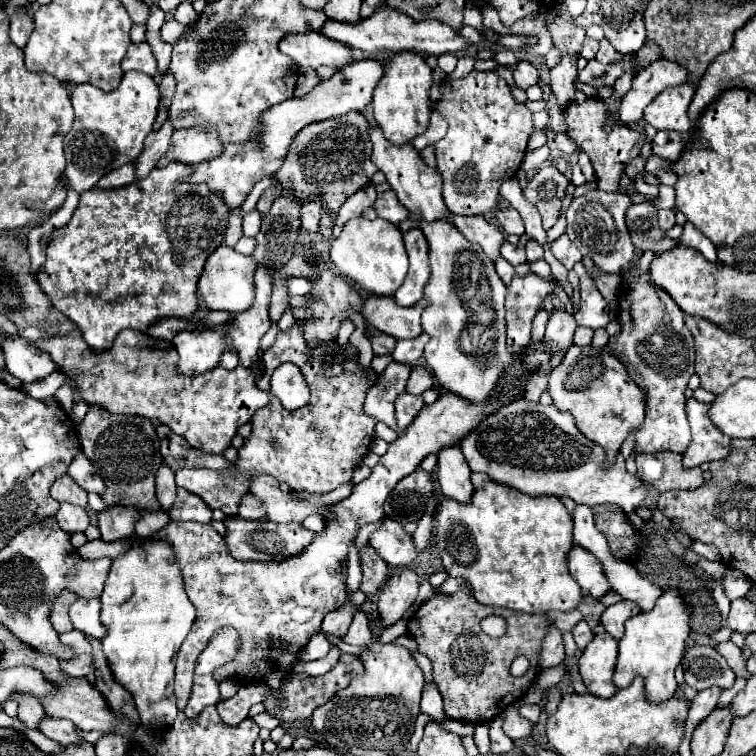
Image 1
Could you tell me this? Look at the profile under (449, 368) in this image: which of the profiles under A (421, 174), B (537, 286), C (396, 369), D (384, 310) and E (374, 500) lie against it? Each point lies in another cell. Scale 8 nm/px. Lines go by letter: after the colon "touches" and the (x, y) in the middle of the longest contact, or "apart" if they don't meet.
A: touches (434, 220)
B: touches (505, 320)
C: apart
D: touches (421, 313)
E: touches (490, 394)

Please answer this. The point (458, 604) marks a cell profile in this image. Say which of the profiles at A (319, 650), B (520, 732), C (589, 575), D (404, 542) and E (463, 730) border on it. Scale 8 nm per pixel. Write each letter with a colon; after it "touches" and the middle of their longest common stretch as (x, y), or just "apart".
A: apart
B: touches (508, 706)
C: apart
D: apart
E: touches (462, 721)

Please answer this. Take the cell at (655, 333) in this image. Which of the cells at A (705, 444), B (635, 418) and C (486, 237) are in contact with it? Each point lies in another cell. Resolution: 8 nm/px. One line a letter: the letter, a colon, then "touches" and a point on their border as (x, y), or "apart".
A: touches (688, 425)
B: touches (644, 412)
C: apart

